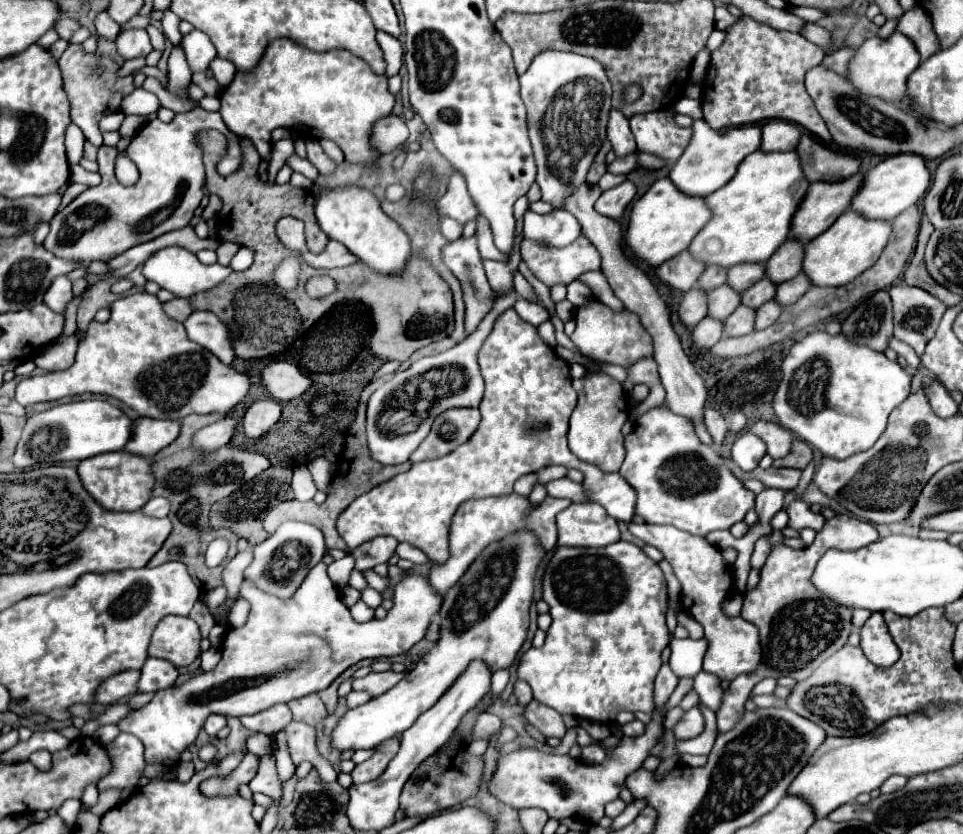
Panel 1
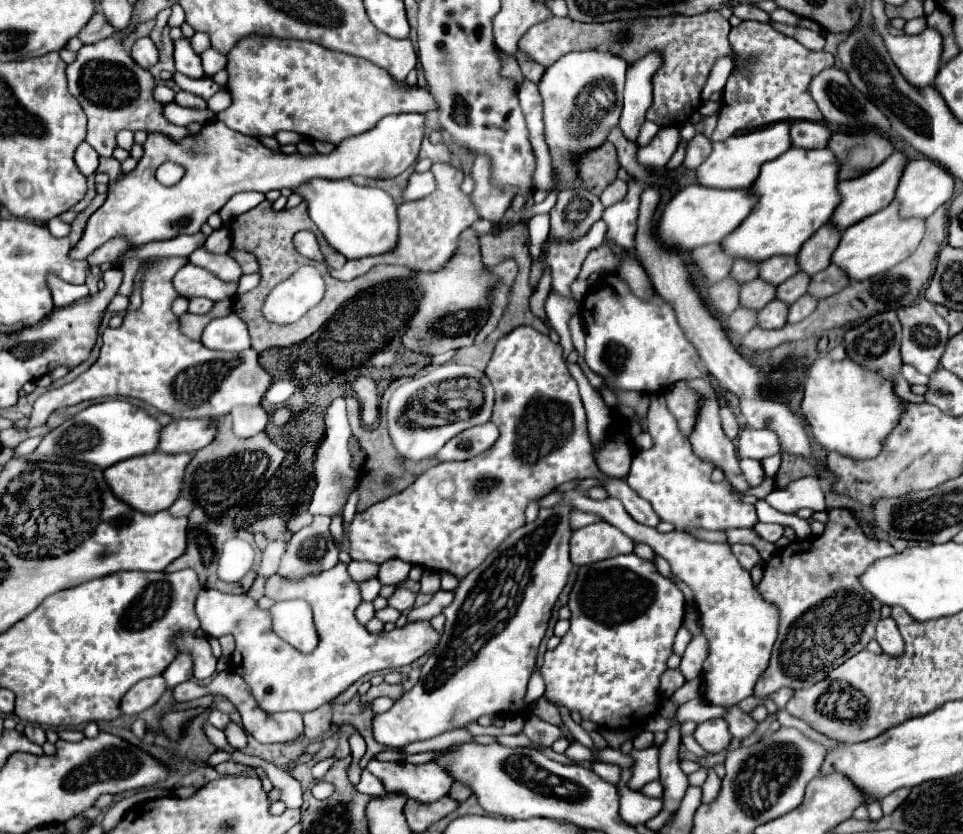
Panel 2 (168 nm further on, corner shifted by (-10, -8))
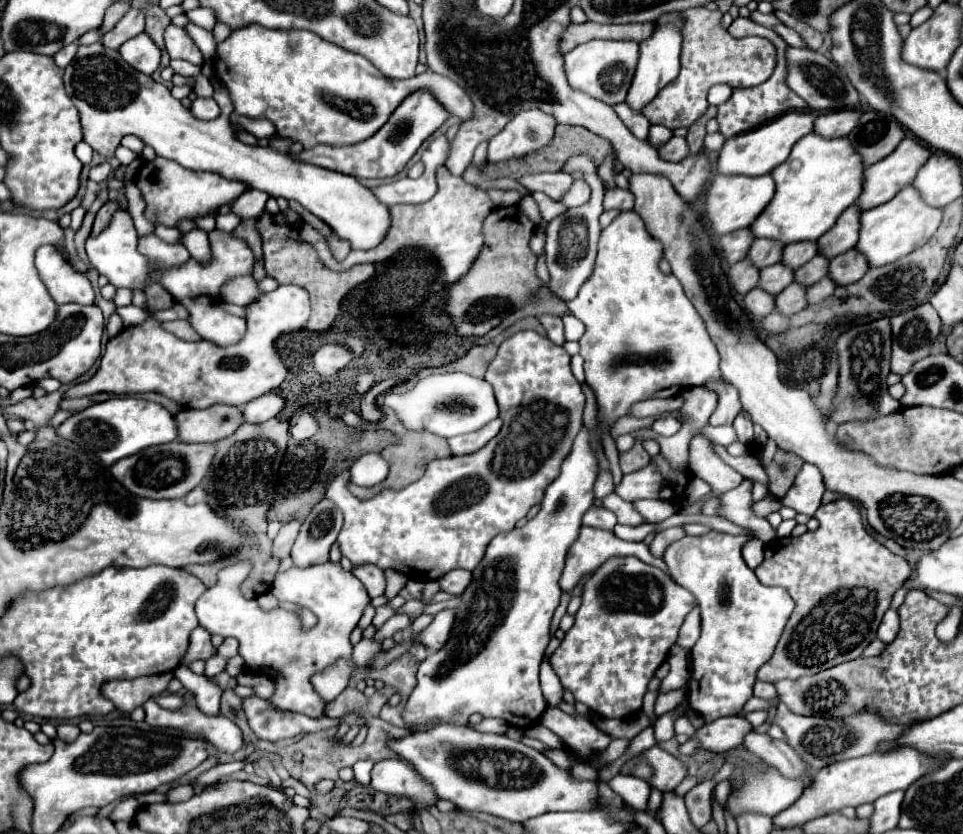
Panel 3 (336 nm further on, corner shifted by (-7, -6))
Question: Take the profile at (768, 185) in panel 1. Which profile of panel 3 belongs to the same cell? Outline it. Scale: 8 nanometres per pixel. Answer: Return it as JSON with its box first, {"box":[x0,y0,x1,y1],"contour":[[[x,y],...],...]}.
{"box":[751,132,863,244],"contour":[[[815,132],[807,134],[793,146],[789,158],[771,172],[777,192],[763,214],[751,224],[755,238],[773,238],[785,244],[821,238],[835,226],[841,212],[857,202],[863,190],[863,172],[863,158],[859,158],[847,136],[833,140]]]}

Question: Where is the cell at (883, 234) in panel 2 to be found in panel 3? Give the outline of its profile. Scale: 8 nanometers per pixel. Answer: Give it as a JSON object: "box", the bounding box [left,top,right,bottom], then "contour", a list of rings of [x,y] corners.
{"box":[855,186,943,266],"contour":[[[907,186],[893,200],[881,204],[877,208],[865,210],[861,214],[861,232],[859,232],[861,236],[859,236],[859,242],[855,248],[867,256],[869,266],[891,264],[891,262],[911,254],[919,246],[923,246],[939,228],[941,218],[943,218],[941,208],[927,206],[923,202],[921,194],[913,186]]]}

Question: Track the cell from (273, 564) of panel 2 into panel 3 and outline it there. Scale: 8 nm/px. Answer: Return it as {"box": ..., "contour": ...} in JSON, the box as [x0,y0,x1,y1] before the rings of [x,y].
{"box":[273,520,301,558],"contour":[[[291,520],[291,522],[283,524],[277,538],[273,540],[273,554],[277,558],[287,558],[291,554],[291,546],[299,534],[299,526],[301,526],[301,520]]]}

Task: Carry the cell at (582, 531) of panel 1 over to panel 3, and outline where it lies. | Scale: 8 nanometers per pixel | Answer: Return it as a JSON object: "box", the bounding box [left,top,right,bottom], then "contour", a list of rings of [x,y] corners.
{"box":[559,526,669,592],"contour":[[[581,526],[581,534],[579,534],[579,538],[573,542],[573,546],[571,546],[571,550],[569,550],[569,554],[567,554],[565,570],[563,570],[561,580],[559,580],[561,590],[563,590],[563,592],[571,592],[571,590],[579,584],[579,580],[581,580],[583,576],[593,574],[603,562],[607,562],[609,558],[615,558],[615,556],[619,556],[619,558],[635,556],[635,558],[639,558],[639,560],[643,560],[643,562],[647,562],[647,564],[657,566],[669,575],[668,568],[663,559],[655,558],[655,556],[649,552],[649,546],[647,546],[647,544],[643,544],[643,542],[625,542],[625,540],[619,540],[619,538],[617,538],[613,532],[609,532],[609,530],[599,530],[599,528],[591,528],[591,526]]]}

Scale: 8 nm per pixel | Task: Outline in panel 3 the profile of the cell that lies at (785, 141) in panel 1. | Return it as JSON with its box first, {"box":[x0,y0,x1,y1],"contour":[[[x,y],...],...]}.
{"box":[815,110,861,138],"contour":[[[839,110],[839,112],[829,112],[821,114],[815,120],[815,132],[825,136],[825,138],[841,138],[847,136],[859,122],[861,110]]]}

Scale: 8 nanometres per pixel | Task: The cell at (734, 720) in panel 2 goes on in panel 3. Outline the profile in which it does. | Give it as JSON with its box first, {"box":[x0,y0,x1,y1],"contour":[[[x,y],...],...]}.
{"box":[743,732,811,786],"contour":[[[749,732],[745,736],[743,746],[763,758],[769,766],[775,766],[787,778],[801,778],[805,786],[811,784],[811,772],[807,772],[807,764],[795,754],[795,750],[785,740],[773,740],[767,734]]]}

